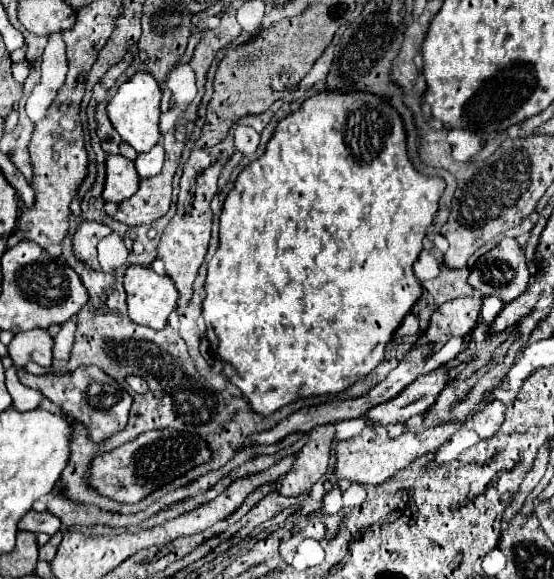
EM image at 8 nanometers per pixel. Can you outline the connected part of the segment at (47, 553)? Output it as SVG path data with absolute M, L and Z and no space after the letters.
M56 532L50 542L46 546L40 548L40 560L46 560L46 562L52 562L52 558L56 556L56 550L58 550L58 544L62 542L62 532Z

